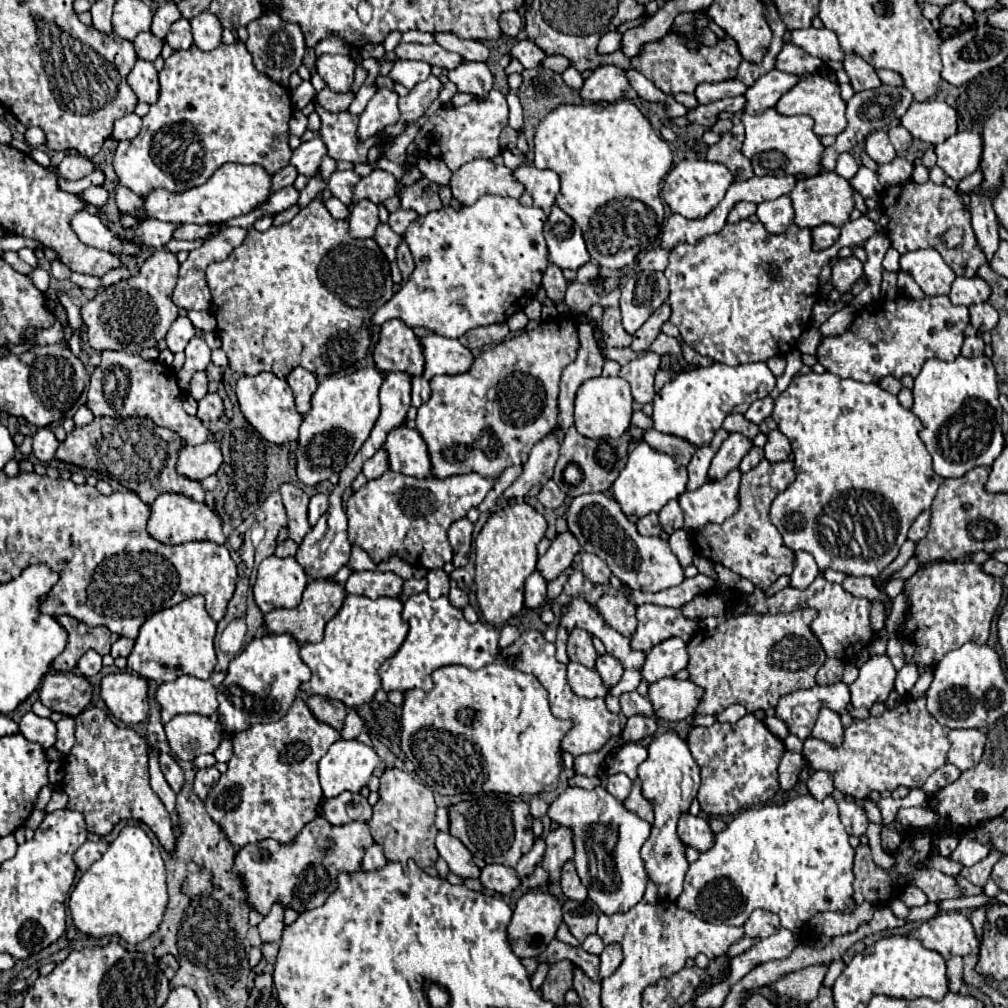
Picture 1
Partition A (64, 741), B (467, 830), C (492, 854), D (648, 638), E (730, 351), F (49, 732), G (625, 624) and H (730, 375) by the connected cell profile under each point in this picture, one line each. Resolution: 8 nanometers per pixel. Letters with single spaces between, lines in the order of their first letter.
A
B C
D
E
F
G
H

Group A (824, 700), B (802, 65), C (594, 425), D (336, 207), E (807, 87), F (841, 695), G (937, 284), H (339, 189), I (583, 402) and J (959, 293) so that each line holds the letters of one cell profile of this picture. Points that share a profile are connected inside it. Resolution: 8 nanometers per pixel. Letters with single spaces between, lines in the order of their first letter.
A F
B
C I
D
E
G
H
J

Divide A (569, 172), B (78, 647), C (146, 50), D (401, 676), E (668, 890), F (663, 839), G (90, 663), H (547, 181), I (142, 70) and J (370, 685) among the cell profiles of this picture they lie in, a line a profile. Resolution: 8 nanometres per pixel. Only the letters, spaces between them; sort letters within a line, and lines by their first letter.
A
B
C
D
E F
G
H
I
J

